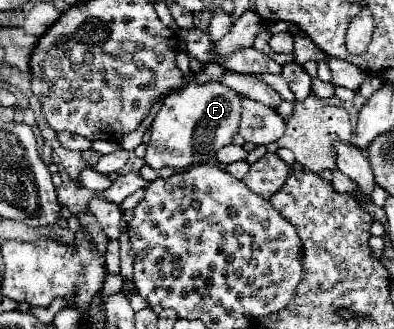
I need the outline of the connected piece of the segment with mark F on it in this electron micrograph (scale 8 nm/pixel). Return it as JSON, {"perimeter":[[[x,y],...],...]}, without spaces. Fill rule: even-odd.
{"perimeter":[[[188,83],[180,91],[170,93],[152,121],[152,135],[144,157],[146,165],[156,171],[162,167],[182,171],[190,165],[208,163],[218,149],[232,143],[238,131],[240,109],[240,97],[222,83]]]}

